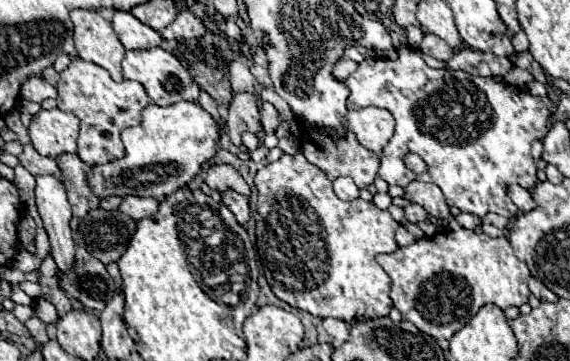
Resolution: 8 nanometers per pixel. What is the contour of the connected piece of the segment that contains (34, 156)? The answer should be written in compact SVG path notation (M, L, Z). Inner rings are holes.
M25 146L25 148L23 148L23 152L19 154L19 162L21 162L33 176L55 174L55 176L61 178L61 172L59 172L55 160L41 156L33 146Z

